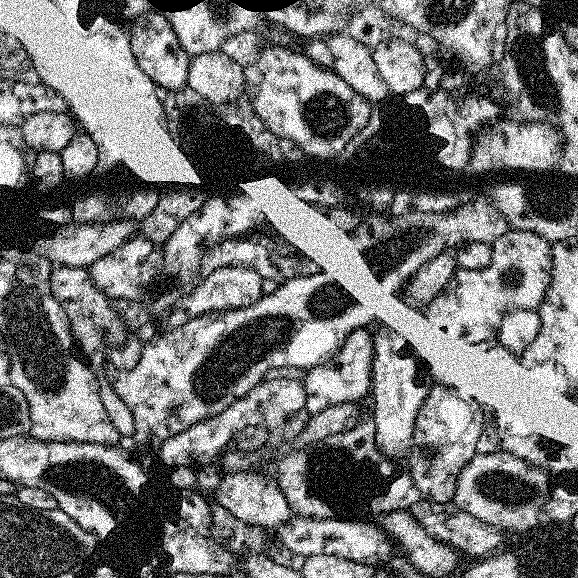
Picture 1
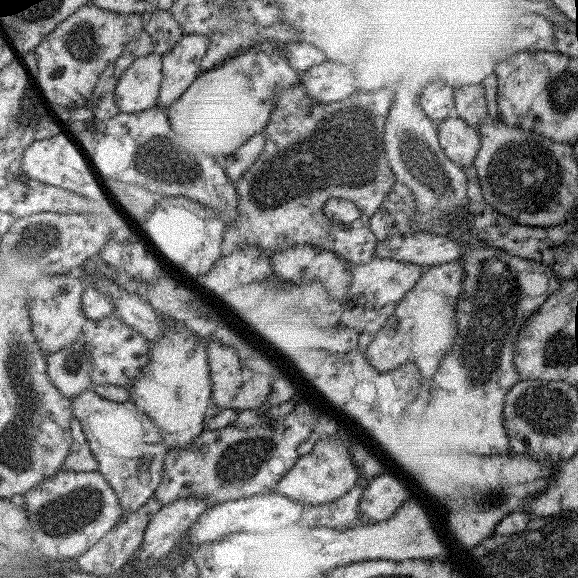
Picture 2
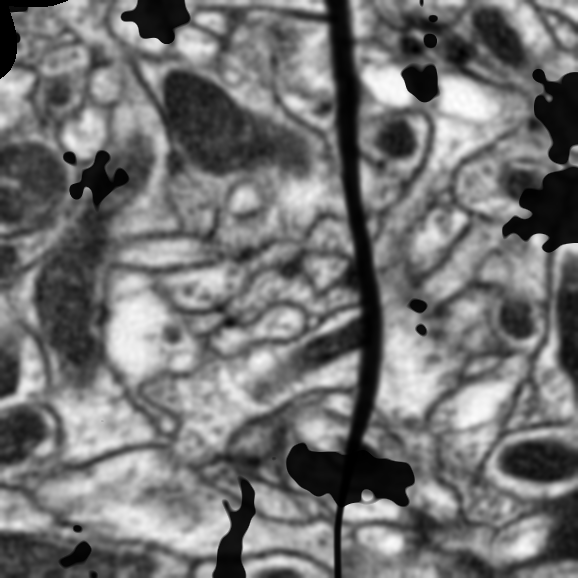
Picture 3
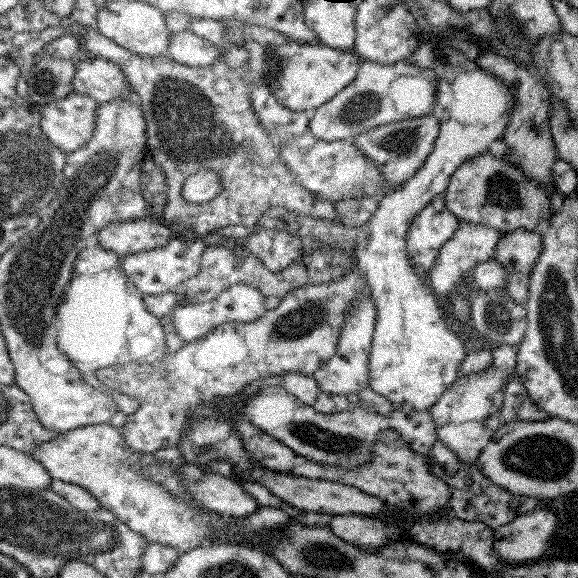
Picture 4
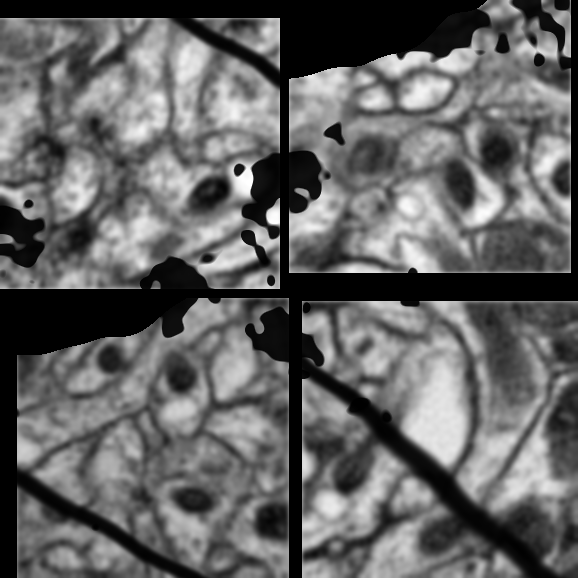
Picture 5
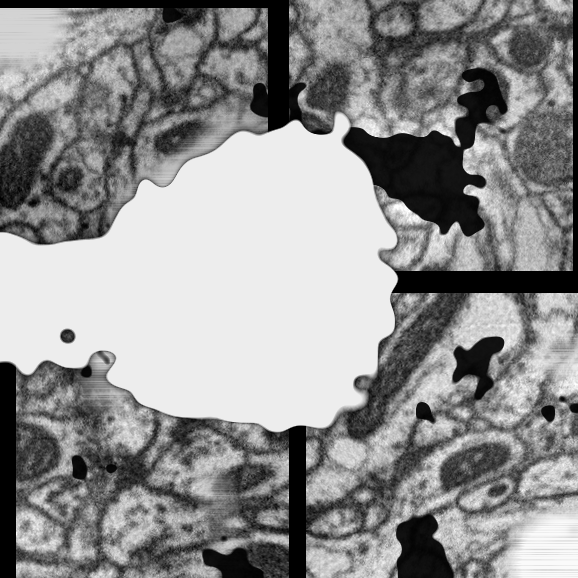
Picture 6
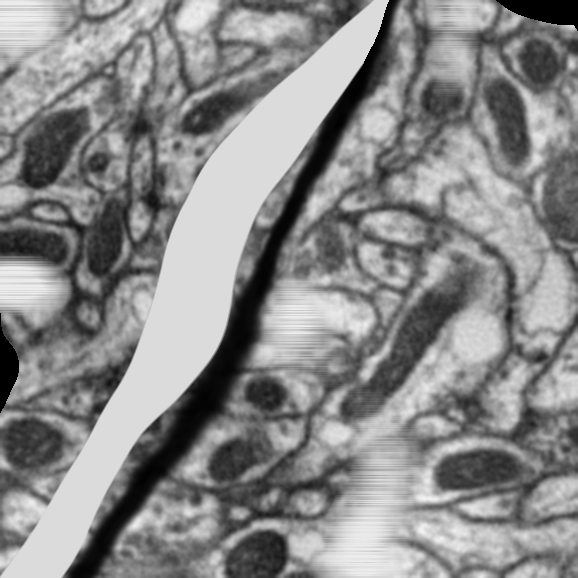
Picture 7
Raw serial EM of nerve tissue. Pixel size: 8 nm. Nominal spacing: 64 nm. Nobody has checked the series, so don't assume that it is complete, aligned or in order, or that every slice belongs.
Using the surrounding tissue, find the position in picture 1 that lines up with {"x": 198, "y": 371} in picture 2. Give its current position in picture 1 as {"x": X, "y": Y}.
{"x": 383, "y": 352}

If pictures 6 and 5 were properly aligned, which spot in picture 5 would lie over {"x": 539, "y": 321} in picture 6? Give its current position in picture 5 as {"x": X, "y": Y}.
{"x": 482, "y": 435}

